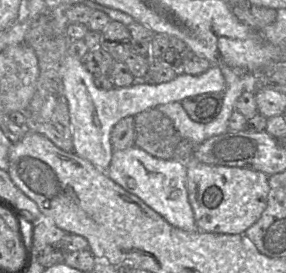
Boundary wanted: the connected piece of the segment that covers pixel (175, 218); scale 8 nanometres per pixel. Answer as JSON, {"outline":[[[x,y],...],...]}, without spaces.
{"outline":[[[133,146],[113,152],[106,174],[123,189],[140,198],[170,225],[188,232],[199,231],[188,200],[185,163],[158,159]]]}

